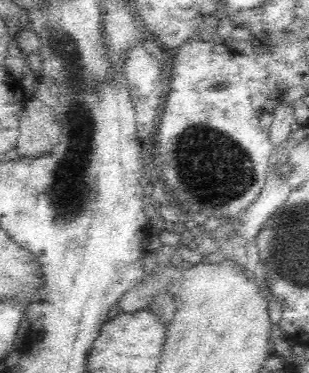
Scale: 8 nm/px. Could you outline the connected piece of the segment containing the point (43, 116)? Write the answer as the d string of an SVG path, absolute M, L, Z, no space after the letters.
M29 93L19 117L16 149L19 156L38 157L57 145L60 121L53 108Z

